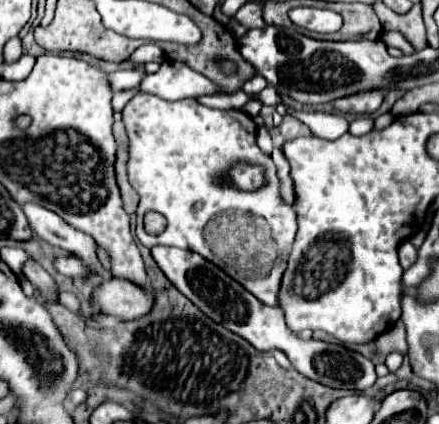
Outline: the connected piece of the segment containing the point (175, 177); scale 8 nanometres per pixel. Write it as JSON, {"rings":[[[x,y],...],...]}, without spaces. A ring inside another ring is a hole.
{"rings":[[[137,93],[125,105],[123,121],[129,135],[129,183],[137,189],[141,197],[137,209],[137,239],[149,249],[155,245],[167,245],[195,251],[203,259],[213,263],[217,261],[217,257],[209,253],[209,247],[203,241],[203,229],[209,219],[221,213],[219,199],[227,199],[229,203],[233,203],[233,207],[229,205],[227,209],[249,211],[259,217],[265,217],[271,227],[271,237],[277,245],[277,259],[273,261],[271,275],[241,277],[237,269],[225,269],[225,273],[237,277],[237,281],[265,305],[277,307],[281,278],[286,268],[286,262],[282,261],[287,259],[297,235],[297,215],[293,205],[285,203],[281,197],[281,181],[273,159],[263,153],[255,143],[257,125],[253,117],[237,109],[211,109],[197,103],[195,99],[181,99],[171,103],[161,97]],[[237,161],[257,161],[265,165],[269,185],[265,185],[265,189],[259,189],[257,193],[241,193],[237,189],[217,185],[217,177]],[[147,211],[157,211],[167,219],[167,227],[161,235],[149,235],[143,229],[143,217]]]}

